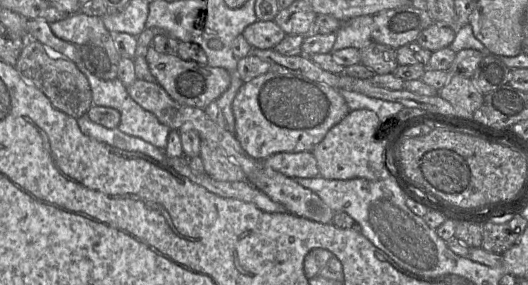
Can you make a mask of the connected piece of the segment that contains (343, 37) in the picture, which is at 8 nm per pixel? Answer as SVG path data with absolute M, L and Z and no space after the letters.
M359 16L342 22L341 27L336 33L336 41L333 51L344 48L361 49L368 46L372 41L373 16Z

